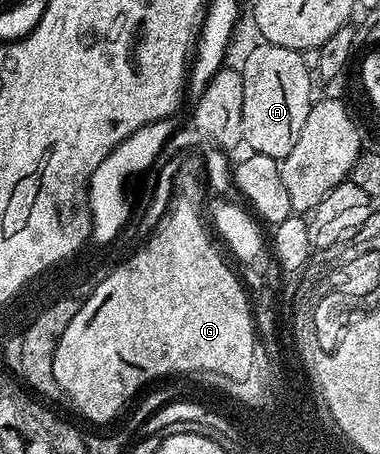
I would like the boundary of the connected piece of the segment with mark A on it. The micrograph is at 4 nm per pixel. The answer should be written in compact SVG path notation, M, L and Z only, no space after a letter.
M262 42L247 58L245 67L240 71L242 77L242 129L244 134L242 136L243 142L248 143L247 150L257 155L265 155L274 160L281 160L286 157L286 153L290 153L290 149L294 149L294 141L298 141L298 133L302 133L302 125L306 125L306 117L310 113L312 104L314 102L314 94L312 95L312 79L314 80L313 72L309 71L304 63L304 56L299 51L294 49L286 49L282 45L274 45L273 43Z

